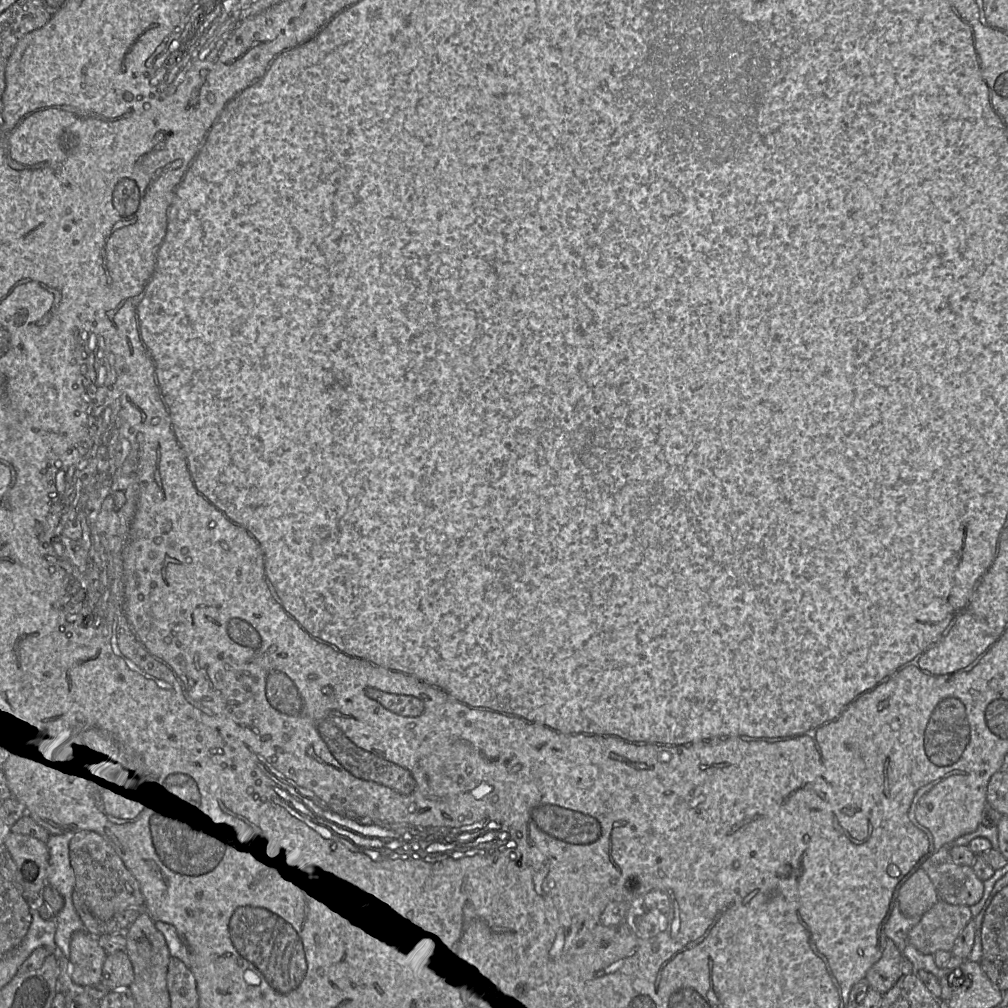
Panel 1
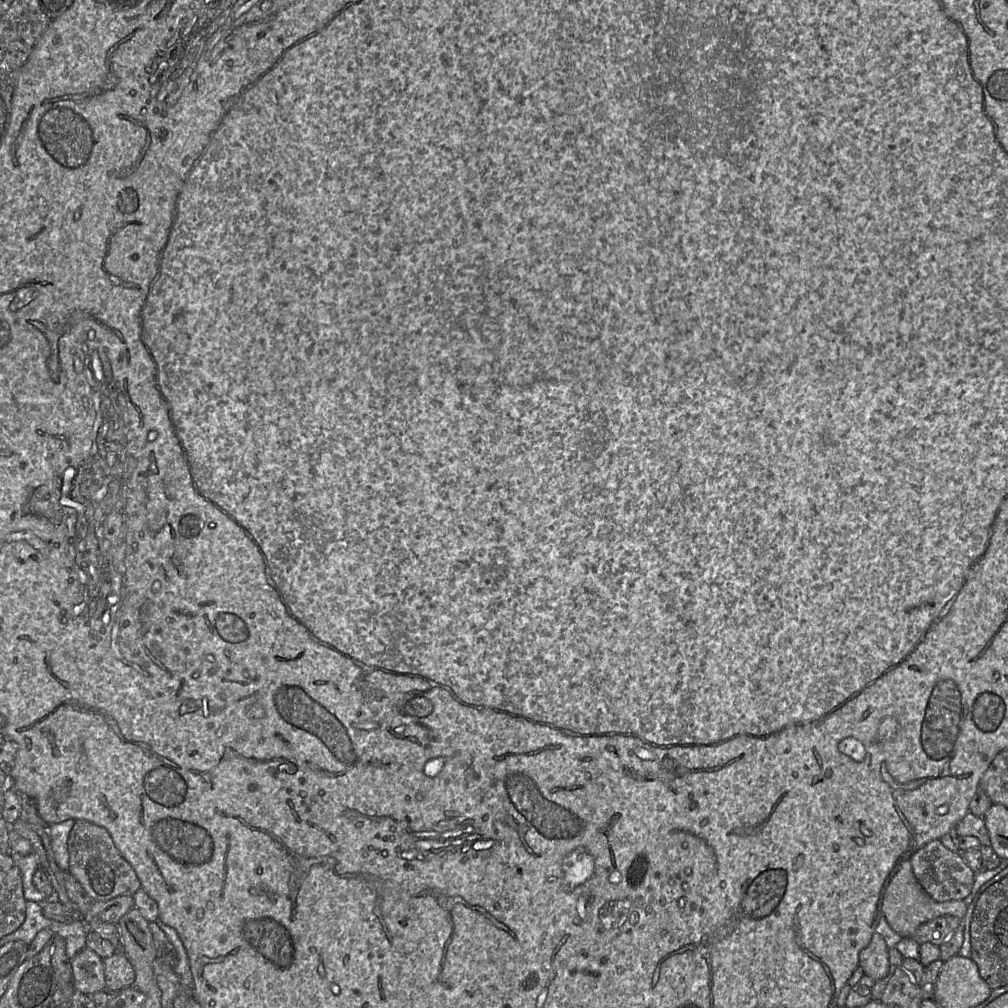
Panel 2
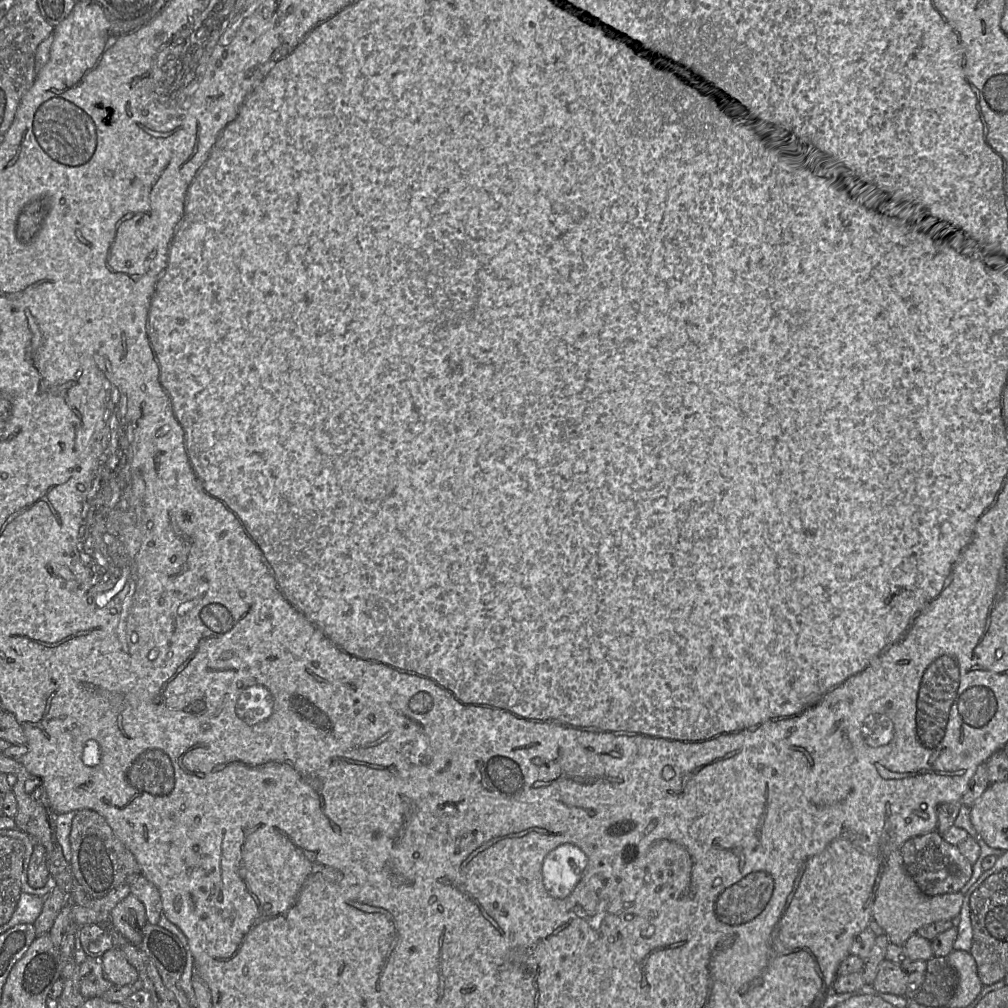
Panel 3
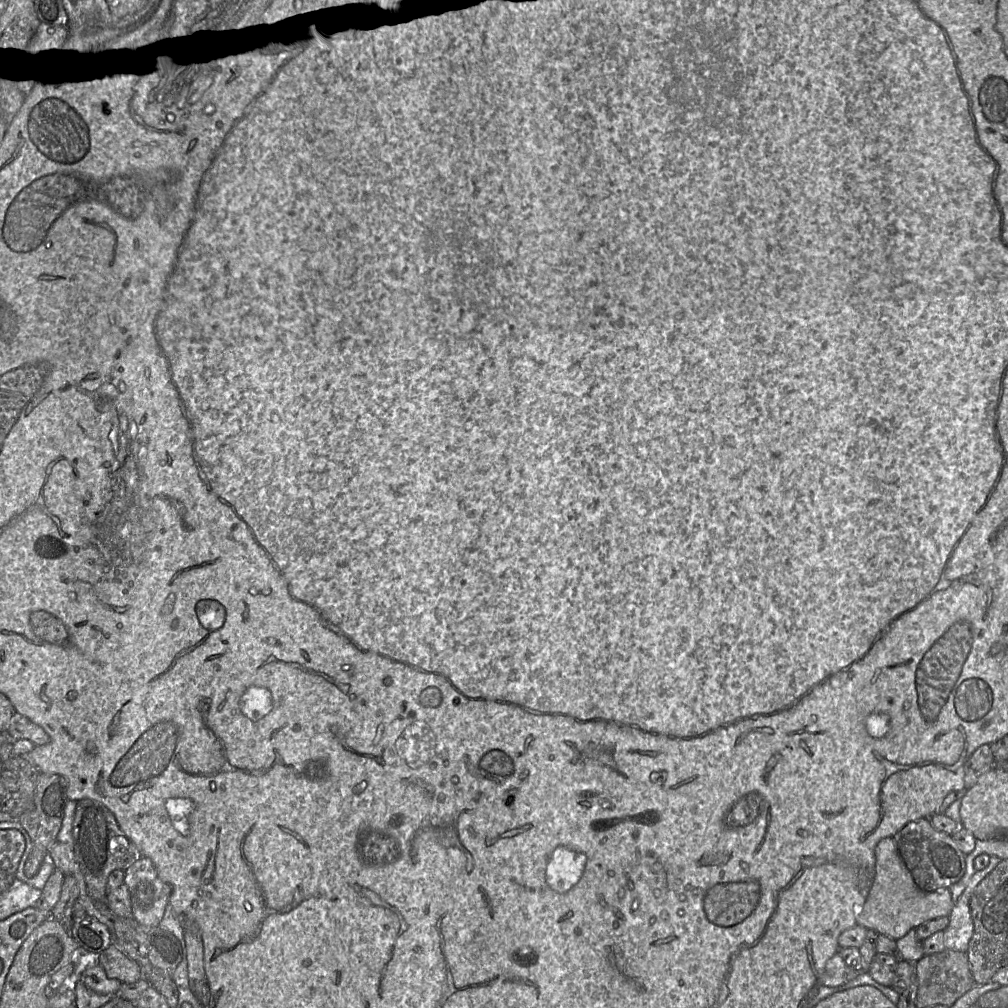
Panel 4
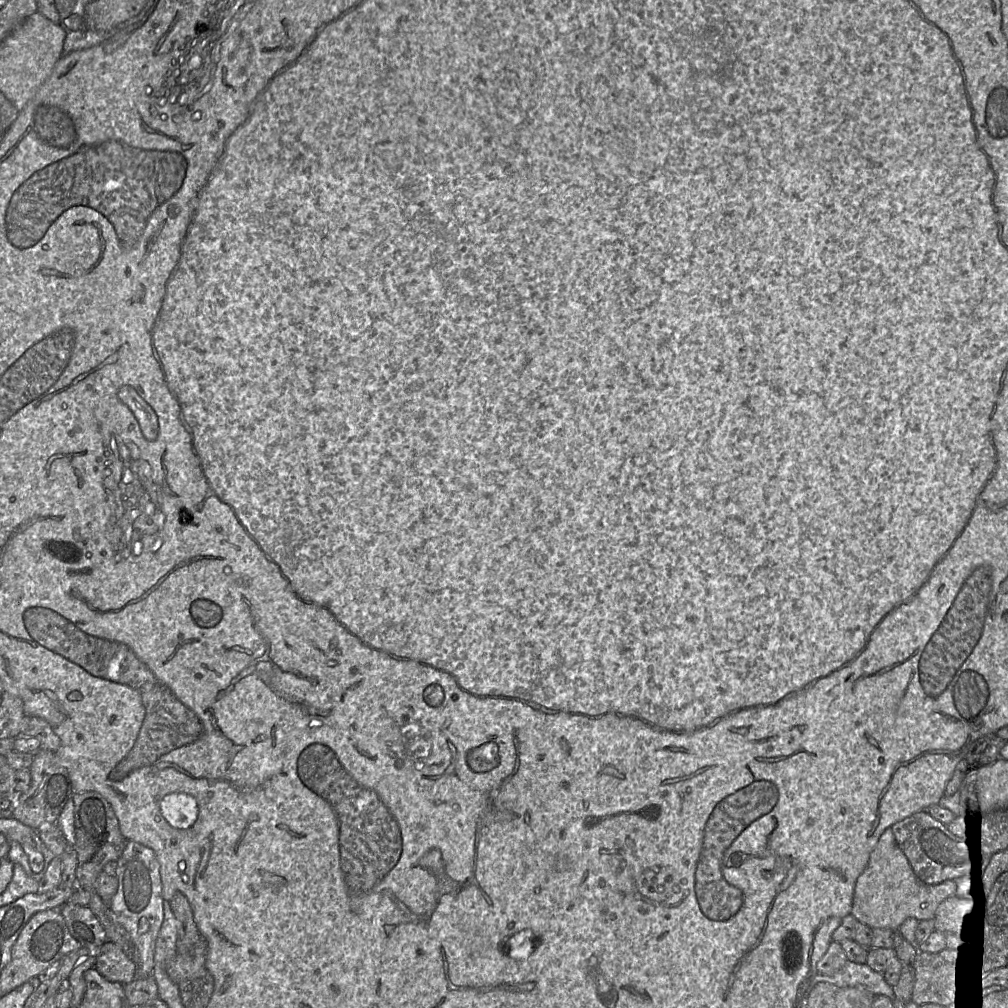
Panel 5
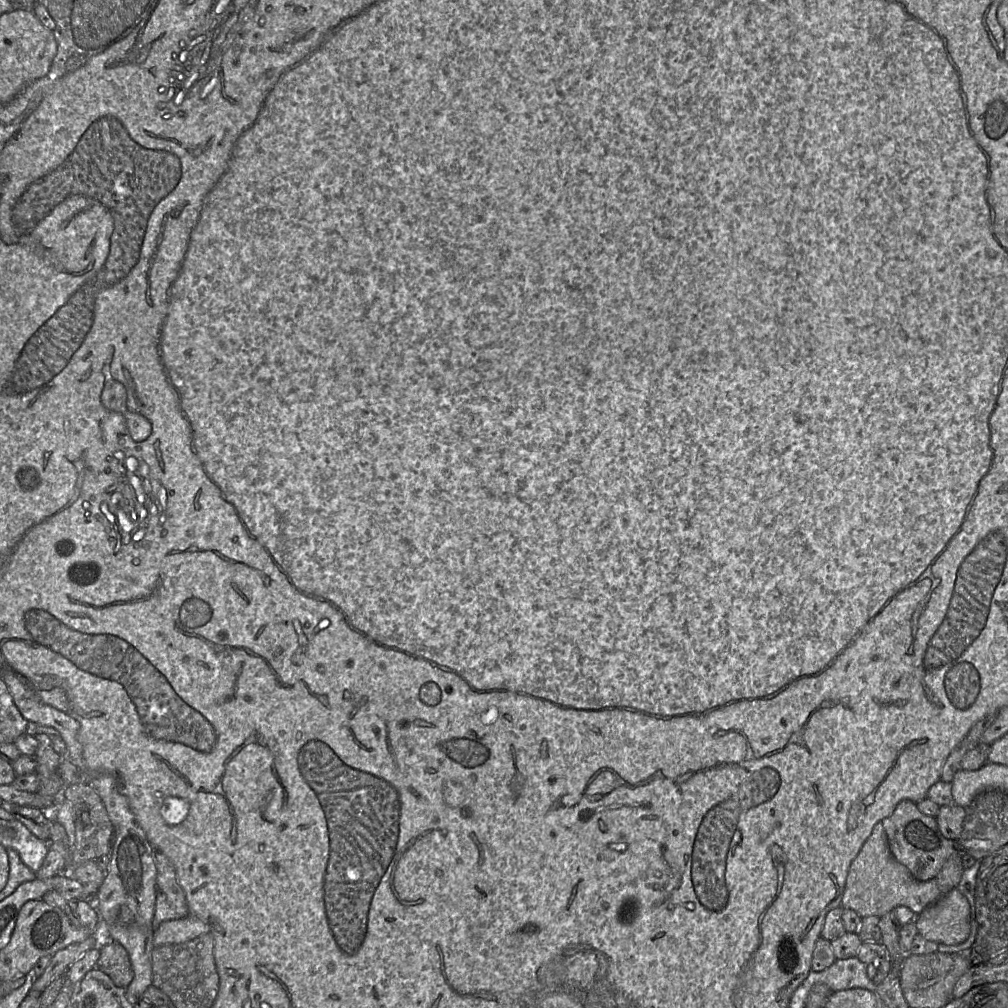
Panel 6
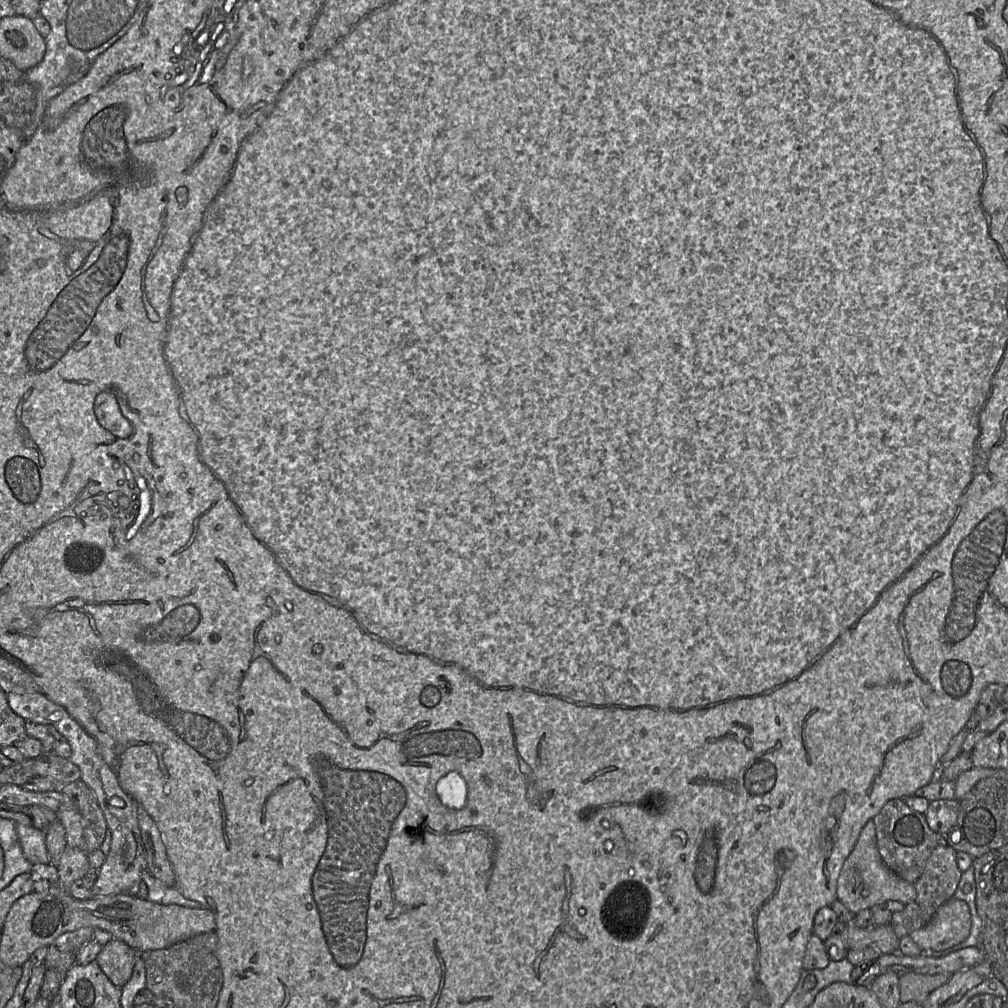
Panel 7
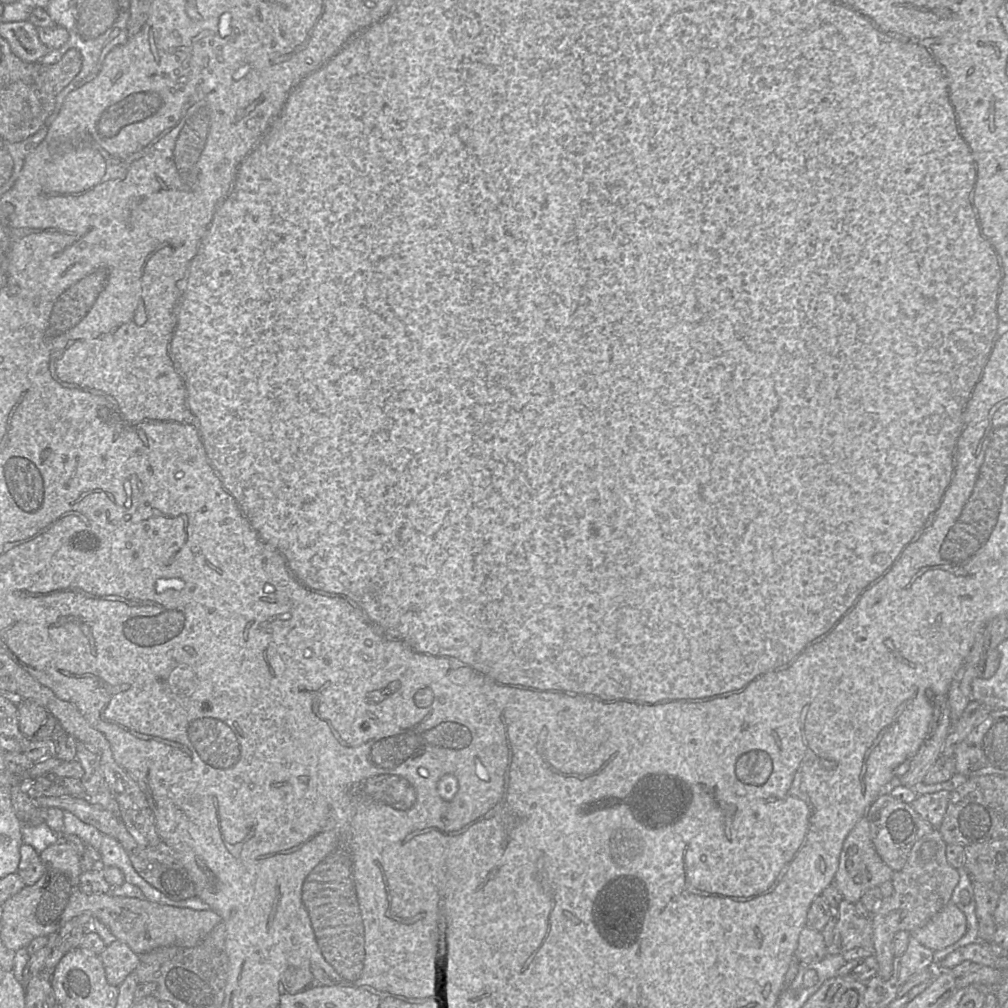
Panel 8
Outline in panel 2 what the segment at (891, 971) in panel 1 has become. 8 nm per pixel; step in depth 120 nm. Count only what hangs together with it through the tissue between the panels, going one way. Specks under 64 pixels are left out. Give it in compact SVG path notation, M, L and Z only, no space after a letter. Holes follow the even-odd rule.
M874 932L869 945L860 952L859 966L864 974L875 982L885 979L891 973L889 948L884 938L877 932Z

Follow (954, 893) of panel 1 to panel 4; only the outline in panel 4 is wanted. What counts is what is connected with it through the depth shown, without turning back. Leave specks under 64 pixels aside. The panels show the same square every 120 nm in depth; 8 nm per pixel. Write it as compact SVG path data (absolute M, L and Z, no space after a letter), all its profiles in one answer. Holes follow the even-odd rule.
M928 818L909 822L893 838L901 858L920 889L931 892L950 888L963 877L966 870L965 855L952 836L935 829Z

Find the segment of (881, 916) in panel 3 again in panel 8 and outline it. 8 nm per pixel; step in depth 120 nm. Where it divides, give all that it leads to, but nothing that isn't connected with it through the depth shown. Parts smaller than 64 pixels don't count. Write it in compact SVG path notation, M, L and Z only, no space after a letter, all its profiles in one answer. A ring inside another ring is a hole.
M861 818L844 840L839 857L839 865L833 883L843 895L844 899L854 905L860 901L862 895L870 888L879 887L891 881L894 871L881 859L876 852L870 837L868 819Z

